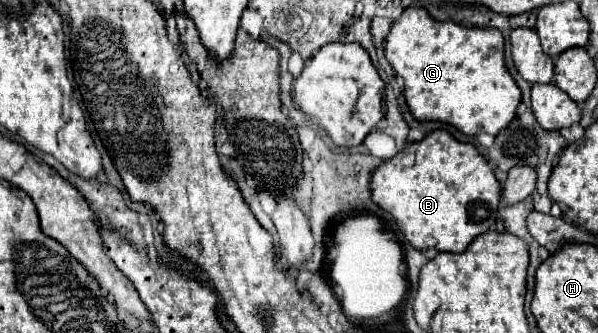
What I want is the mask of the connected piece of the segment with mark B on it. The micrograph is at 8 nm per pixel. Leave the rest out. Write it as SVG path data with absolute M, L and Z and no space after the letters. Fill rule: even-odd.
M433 130L419 142L409 142L391 160L377 166L371 174L373 202L399 224L407 242L417 250L436 248L439 252L463 252L473 238L487 232L499 210L499 190L493 168L469 142L457 142L447 130Z

